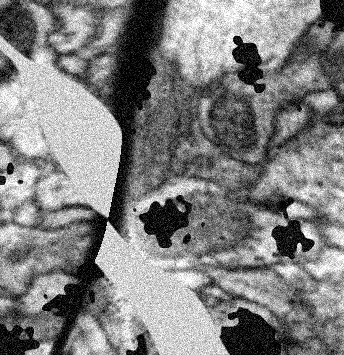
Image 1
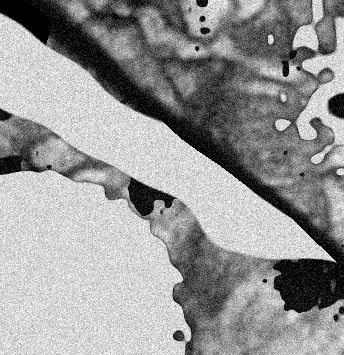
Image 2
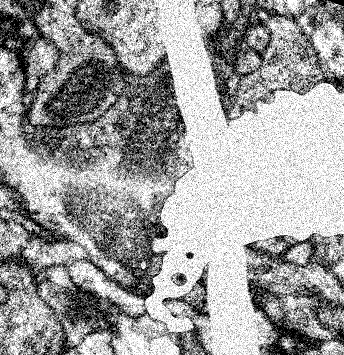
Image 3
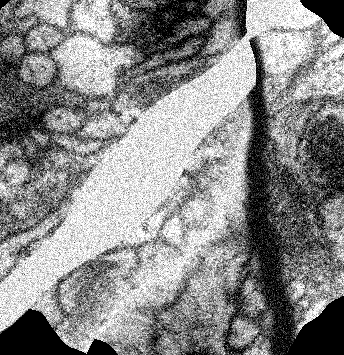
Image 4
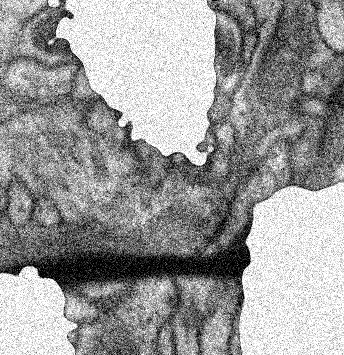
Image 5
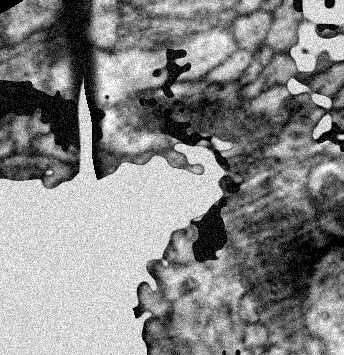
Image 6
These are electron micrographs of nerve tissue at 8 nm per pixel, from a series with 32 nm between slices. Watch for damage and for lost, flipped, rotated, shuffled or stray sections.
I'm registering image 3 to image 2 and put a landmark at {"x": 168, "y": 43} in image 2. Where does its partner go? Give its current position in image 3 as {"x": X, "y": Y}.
{"x": 198, "y": 316}

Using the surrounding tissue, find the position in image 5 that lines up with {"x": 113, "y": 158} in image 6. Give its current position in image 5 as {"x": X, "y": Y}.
{"x": 243, "y": 168}

